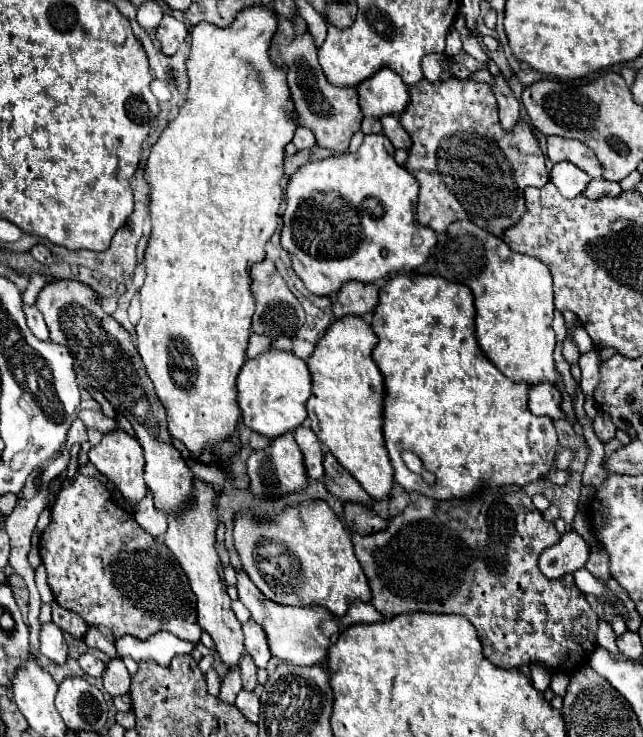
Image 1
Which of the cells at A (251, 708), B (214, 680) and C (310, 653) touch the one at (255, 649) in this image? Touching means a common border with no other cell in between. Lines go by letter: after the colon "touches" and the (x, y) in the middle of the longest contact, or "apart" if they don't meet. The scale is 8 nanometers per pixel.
A: apart
B: apart
C: touches (265, 634)

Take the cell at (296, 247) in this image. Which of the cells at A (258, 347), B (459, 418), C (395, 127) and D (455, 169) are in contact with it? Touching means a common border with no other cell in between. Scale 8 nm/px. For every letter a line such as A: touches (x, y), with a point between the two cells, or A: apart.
A: apart
B: touches (397, 274)
C: touches (388, 139)
D: touches (417, 200)

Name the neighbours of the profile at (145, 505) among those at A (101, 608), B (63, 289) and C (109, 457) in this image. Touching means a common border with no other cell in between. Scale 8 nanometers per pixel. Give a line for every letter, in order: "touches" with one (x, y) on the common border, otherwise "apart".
A: touches (144, 529)
B: touches (156, 504)
C: touches (141, 499)

